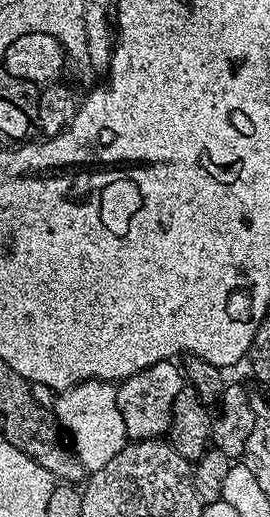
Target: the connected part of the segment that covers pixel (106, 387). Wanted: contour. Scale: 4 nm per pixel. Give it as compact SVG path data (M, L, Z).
M85 381L71 389L66 389L55 406L55 414L60 428L73 442L71 448L89 471L102 469L127 443L123 415L117 402L117 385L108 381Z

